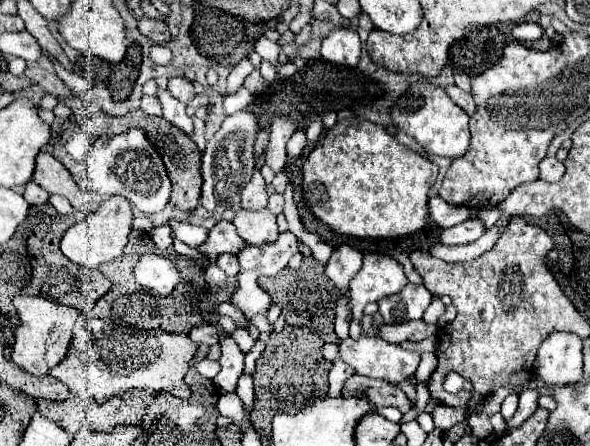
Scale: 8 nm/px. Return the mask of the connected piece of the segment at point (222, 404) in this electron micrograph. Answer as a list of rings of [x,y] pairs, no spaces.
[[[224,392],[224,395],[218,397],[218,411],[220,415],[228,415],[234,419],[234,425],[242,427],[246,413],[242,409],[242,401],[235,392]]]

